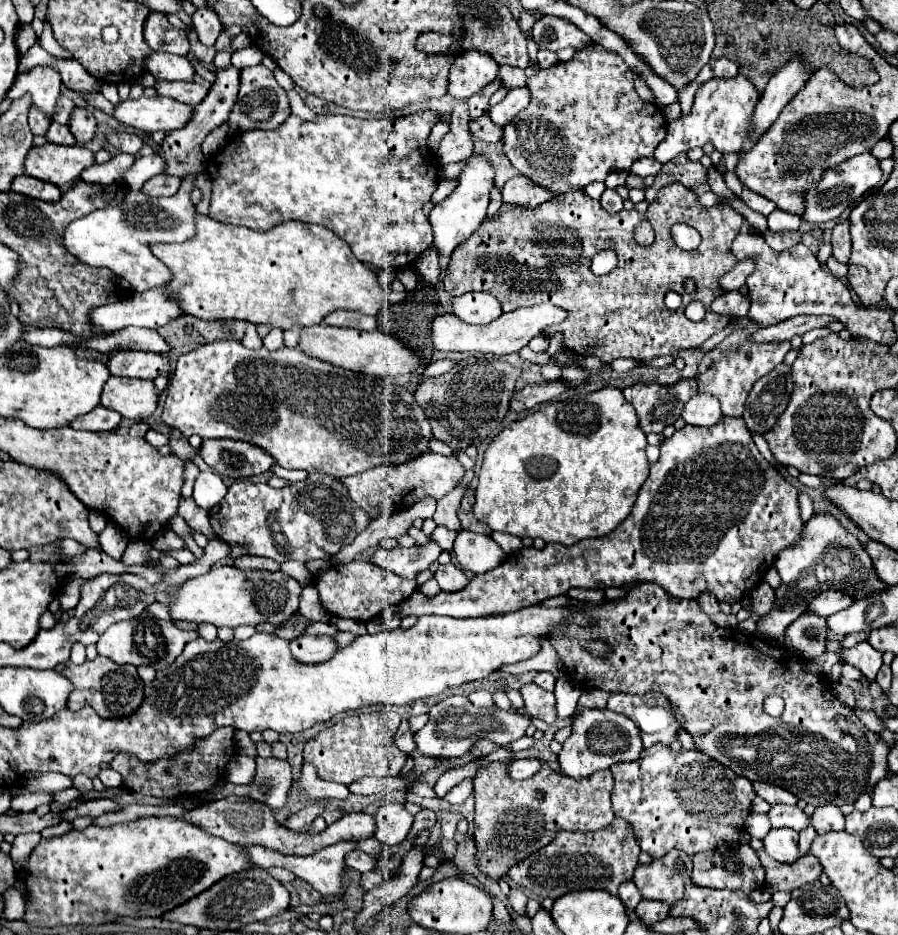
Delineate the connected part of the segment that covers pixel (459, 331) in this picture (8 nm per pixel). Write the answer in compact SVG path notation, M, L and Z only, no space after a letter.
M536 304L530 308L518 308L514 312L502 314L498 320L490 322L488 326L472 326L466 322L460 322L454 314L438 316L432 324L432 342L436 350L444 352L492 352L496 356L514 354L520 348L524 348L534 336L540 336L546 328L560 324L566 320L566 310L552 306L552 304Z

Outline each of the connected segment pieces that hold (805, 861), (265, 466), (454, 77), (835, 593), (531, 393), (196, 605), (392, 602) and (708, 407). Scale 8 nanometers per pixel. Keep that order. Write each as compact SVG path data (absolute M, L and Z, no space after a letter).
M764 850L758 852L762 866L766 868L766 888L768 892L792 892L796 888L800 888L802 884L810 884L816 882L822 874L820 870L820 862L816 862L816 858L812 858L810 854L802 856L798 862L794 864L782 864L776 862L774 858L770 858Z
M204 440L200 446L202 460L228 478L248 478L268 472L276 462L256 444L244 440Z
M480 50L462 52L450 68L448 94L456 100L468 100L484 86L496 80L498 64Z
M826 590L810 602L808 610L812 610L814 614L820 614L820 616L826 618L830 614L836 614L836 612L852 606L854 602L856 602L856 598L848 592L844 592L844 590Z
M560 380L524 386L522 390L518 390L518 392L512 394L512 398L510 398L510 410L514 410L514 412L530 410L530 408L534 408L540 402L550 402L550 400L558 398L558 394L562 394L564 390L568 390L568 388Z
M212 566L208 574L196 576L184 582L184 586L174 594L168 608L174 620L188 622L208 622L216 628L228 626L236 628L240 624L282 624L298 610L302 586L298 580L286 576L284 572L258 572L258 570L238 570L234 566Z
M362 560L334 566L328 572L324 572L314 584L316 590L320 592L322 606L330 614L340 618L364 620L364 622L380 614L382 610L400 604L404 598L408 598L408 594L412 594L418 588L416 580L404 580L380 566L372 566L372 562L362 562Z
M696 394L684 406L682 418L686 420L686 424L708 428L722 420L722 410L718 406L718 400L712 398L710 394Z

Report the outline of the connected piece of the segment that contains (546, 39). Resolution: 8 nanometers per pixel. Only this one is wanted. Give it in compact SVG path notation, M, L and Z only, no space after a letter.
M544 16L534 24L534 42L544 50L560 50L560 48L576 48L582 50L592 40L588 34L584 34L578 26L574 26L568 20Z

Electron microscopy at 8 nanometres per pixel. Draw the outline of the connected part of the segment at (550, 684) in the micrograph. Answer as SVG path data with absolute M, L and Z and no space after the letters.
M540 672L540 674L534 678L534 682L536 682L540 688L552 692L552 690L554 690L554 684L556 684L556 678L554 678L550 672Z

